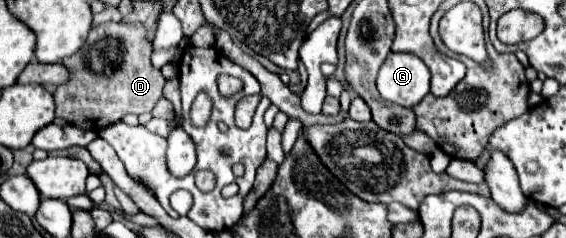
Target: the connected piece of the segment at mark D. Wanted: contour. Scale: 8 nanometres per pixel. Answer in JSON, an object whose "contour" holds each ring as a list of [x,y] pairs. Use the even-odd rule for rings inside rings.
{"contour":[[[106,22],[94,26],[84,46],[62,64],[70,72],[70,80],[56,88],[56,116],[86,130],[102,130],[120,122],[126,114],[150,112],[162,98],[164,76],[150,64],[152,44],[146,38],[146,28],[140,24]]]}

